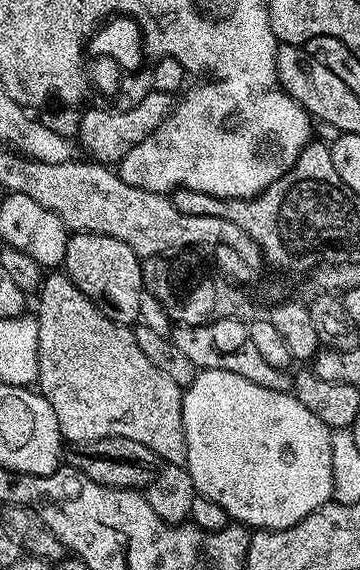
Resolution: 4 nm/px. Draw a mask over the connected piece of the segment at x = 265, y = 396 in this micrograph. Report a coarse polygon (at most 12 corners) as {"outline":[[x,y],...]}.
{"outline":[[198,370],[198,496],[282,531],[333,499],[331,429],[289,391]]}

